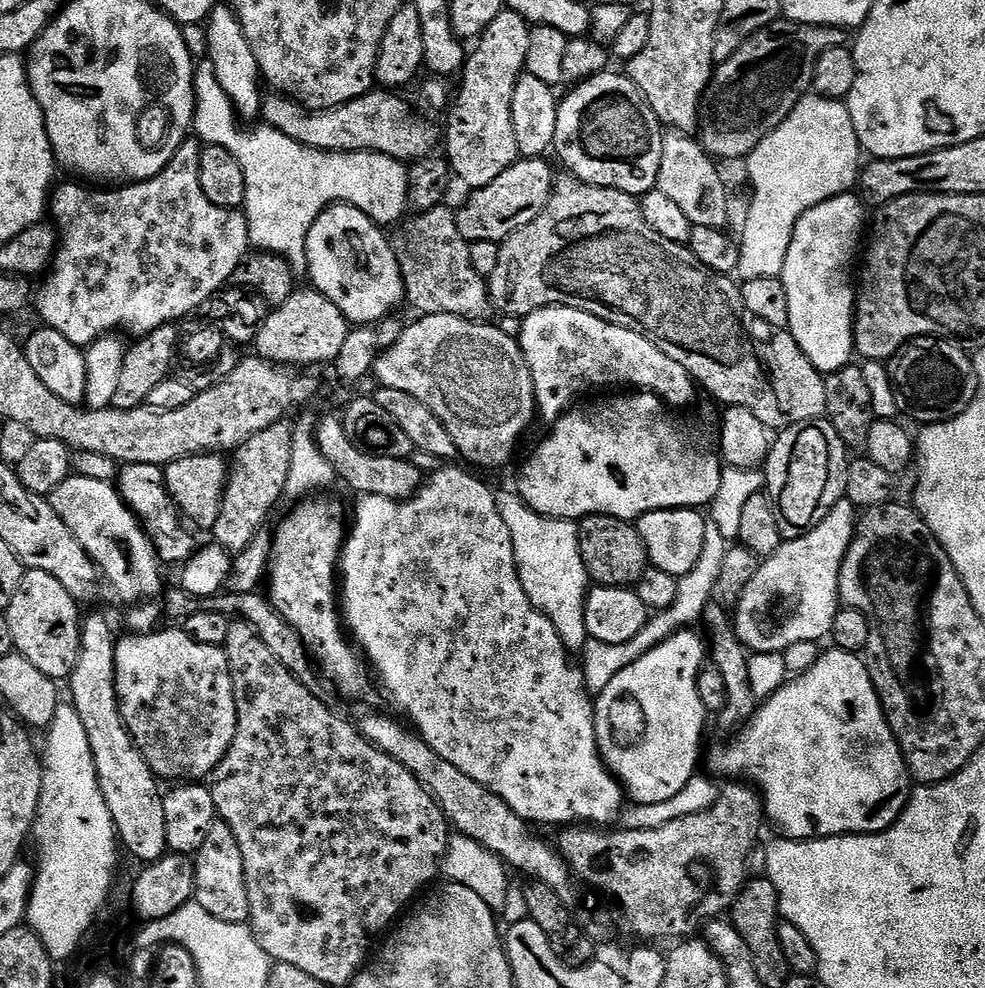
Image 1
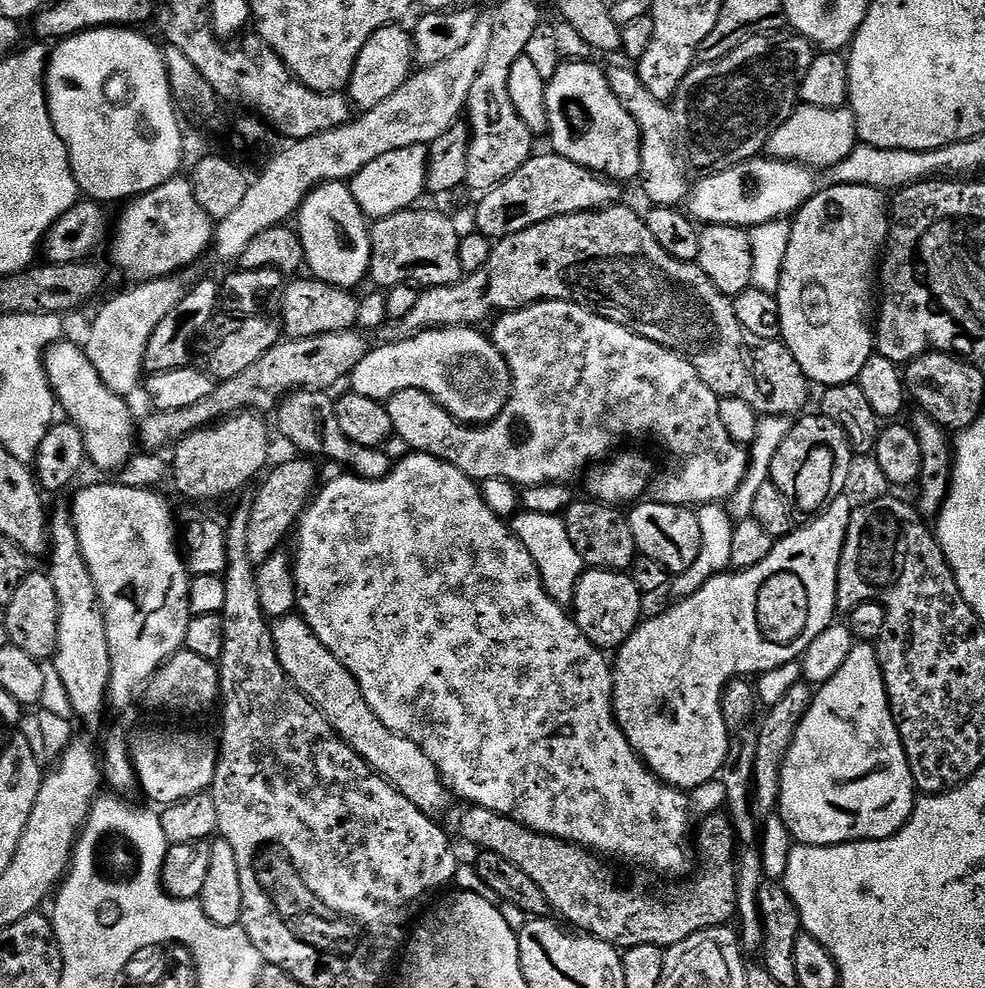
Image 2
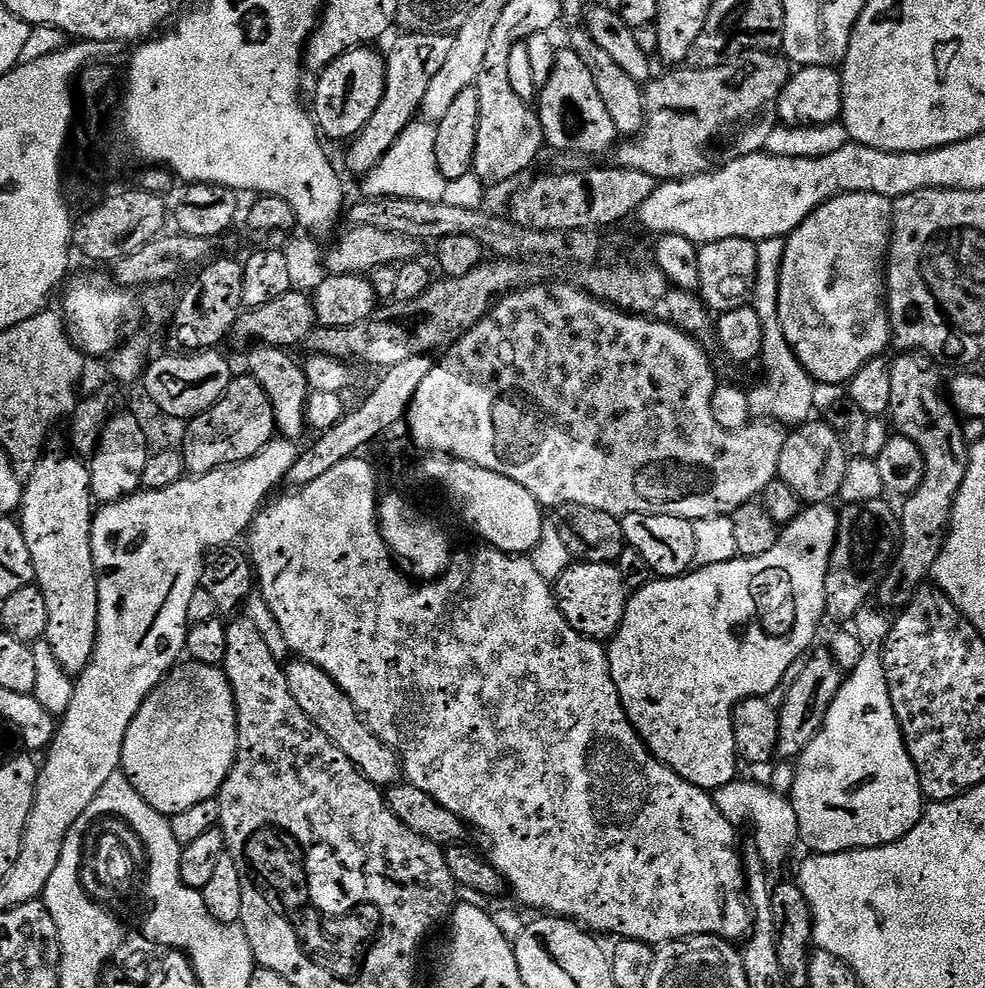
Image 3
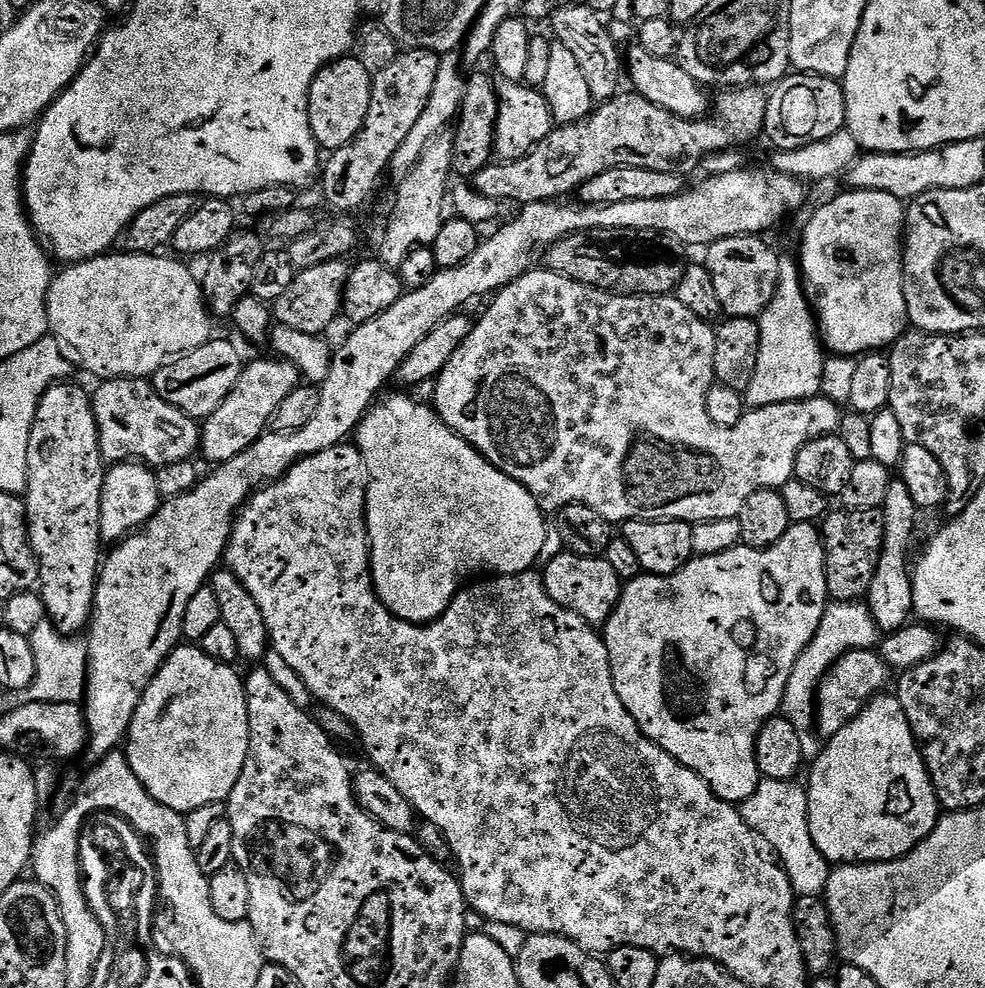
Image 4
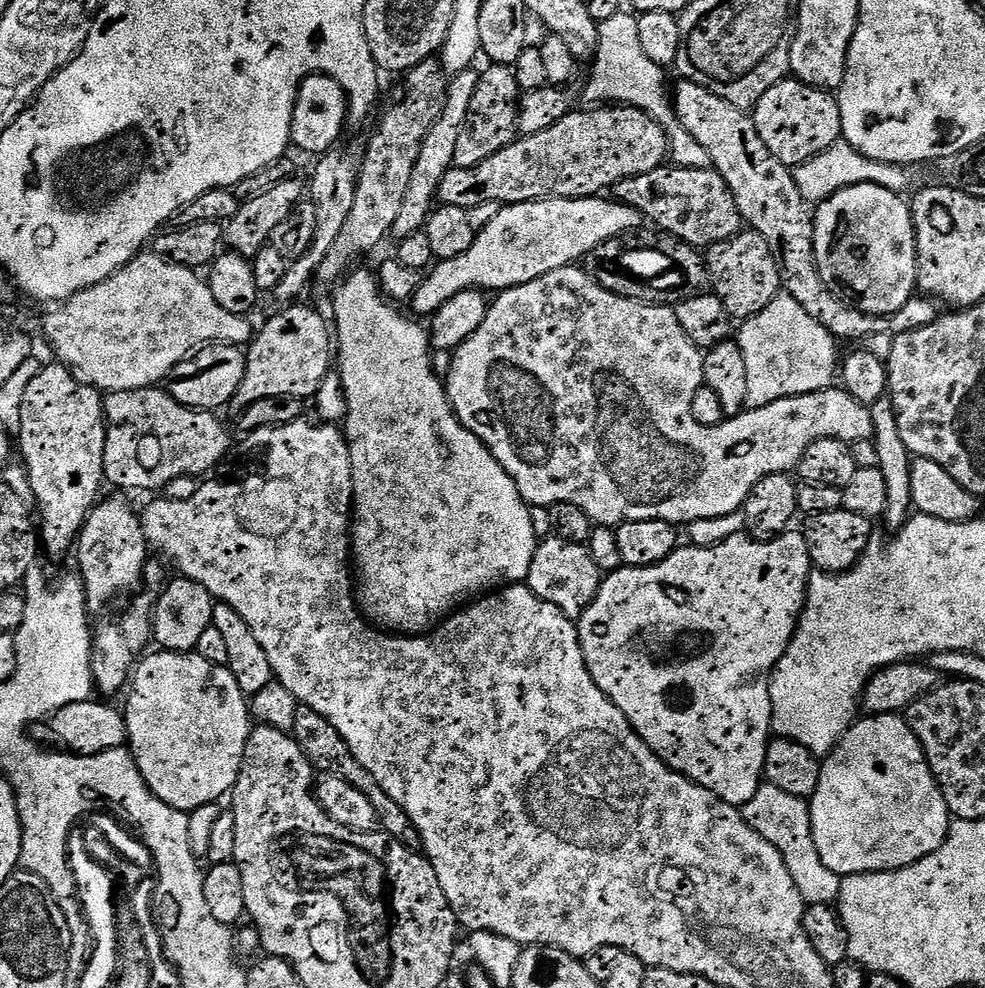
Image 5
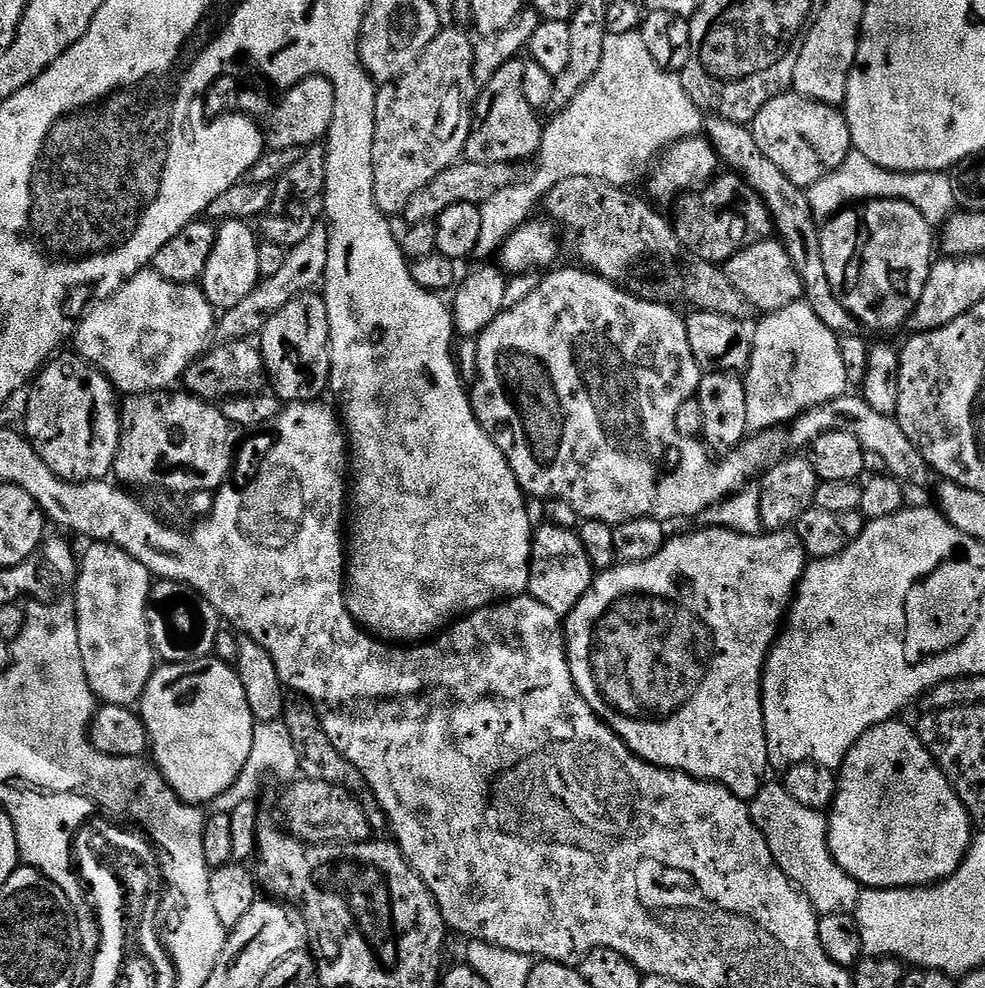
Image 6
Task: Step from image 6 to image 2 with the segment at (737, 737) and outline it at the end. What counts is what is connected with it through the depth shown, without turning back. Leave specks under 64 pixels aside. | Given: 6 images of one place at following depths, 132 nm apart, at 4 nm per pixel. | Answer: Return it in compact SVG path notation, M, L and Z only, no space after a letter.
M840 496L828 505L827 509L809 522L805 528L797 527L789 536L781 536L773 543L768 557L758 566L743 570L729 570L723 576L710 578L702 590L690 594L685 600L669 603L664 611L657 616L648 616L633 632L625 644L621 644L614 656L614 671L612 674L612 713L616 715L618 726L622 734L626 734L626 742L638 753L646 767L672 788L691 790L702 786L706 782L719 777L722 766L726 762L730 733L726 722L722 718L722 694L728 683L737 678L756 678L759 672L772 672L775 668L784 668L791 660L799 661L804 652L826 630L838 616L836 606L836 583L840 569L840 551L844 548L844 539L850 526L852 517L852 503L845 496Z

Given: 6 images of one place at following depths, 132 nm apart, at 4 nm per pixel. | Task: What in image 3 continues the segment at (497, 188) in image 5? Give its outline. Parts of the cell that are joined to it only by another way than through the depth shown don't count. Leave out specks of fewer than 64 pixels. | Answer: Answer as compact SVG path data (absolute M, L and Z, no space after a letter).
M743 52L741 56L737 56L735 60L730 60L726 64L719 64L713 68L694 68L691 66L680 66L675 69L673 76L664 76L653 79L647 85L644 94L644 111L646 113L646 123L643 133L639 136L633 136L625 139L623 143L615 149L616 160L615 167L629 168L630 170L638 170L653 176L658 182L667 182L669 180L684 180L688 176L700 176L704 172L715 172L718 168L734 162L739 156L757 155L767 145L770 134L778 126L778 117L776 107L778 106L778 98L782 94L782 90L786 86L786 82L791 78L794 68L787 56L777 54L776 52Z

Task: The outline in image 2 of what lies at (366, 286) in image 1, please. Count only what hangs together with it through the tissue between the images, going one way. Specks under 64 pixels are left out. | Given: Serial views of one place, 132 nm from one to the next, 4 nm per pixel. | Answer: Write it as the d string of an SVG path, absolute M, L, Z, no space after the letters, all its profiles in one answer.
M330 180L312 189L312 193L302 202L298 213L298 231L302 238L304 262L315 279L326 282L330 286L356 290L363 280L369 279L370 258L372 257L372 234L366 213L358 206L351 187L347 183Z

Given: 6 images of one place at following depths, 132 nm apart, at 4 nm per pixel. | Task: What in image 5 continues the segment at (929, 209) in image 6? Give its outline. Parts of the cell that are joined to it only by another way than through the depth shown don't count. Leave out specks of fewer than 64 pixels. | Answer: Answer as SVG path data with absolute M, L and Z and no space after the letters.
M846 142L830 146L830 150L810 158L804 164L795 165L794 168L798 190L810 206L819 206L823 200L828 200L834 194L838 194L838 190L859 184L877 184L883 188L889 188L892 192L907 193L908 176L904 172L907 171L895 164L883 164L866 158L857 148Z

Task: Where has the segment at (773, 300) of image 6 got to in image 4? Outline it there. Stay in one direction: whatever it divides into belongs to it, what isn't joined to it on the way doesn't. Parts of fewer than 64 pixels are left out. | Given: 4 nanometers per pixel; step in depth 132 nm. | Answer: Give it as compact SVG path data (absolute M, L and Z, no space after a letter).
M759 235L727 236L707 245L708 252L702 257L710 279L718 293L721 313L731 318L759 318L774 298L780 277L781 257Z

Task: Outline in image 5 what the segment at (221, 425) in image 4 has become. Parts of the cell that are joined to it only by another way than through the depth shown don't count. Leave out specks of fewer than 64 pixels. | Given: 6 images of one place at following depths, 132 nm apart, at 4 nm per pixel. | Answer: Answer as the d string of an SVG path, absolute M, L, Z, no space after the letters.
M288 306L285 312L277 314L273 320L268 320L264 324L264 329L259 329L259 332L255 335L252 343L247 345L246 348L246 370L244 371L244 377L242 378L242 386L238 386L238 390L234 394L232 399L231 407L237 410L245 410L251 407L256 402L262 402L264 398L294 398L295 400L302 400L305 402L311 401L315 397L316 393L319 392L322 382L330 375L331 366L334 364L334 336L330 331L330 324L323 320L318 313L312 308L296 308L300 306Z

